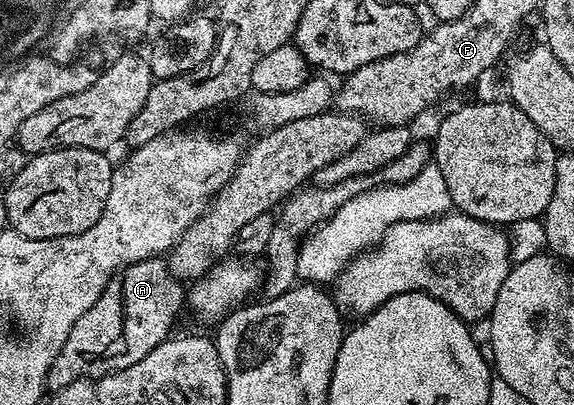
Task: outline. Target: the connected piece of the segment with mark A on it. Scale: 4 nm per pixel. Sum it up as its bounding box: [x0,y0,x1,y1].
[47,258,186,389]

